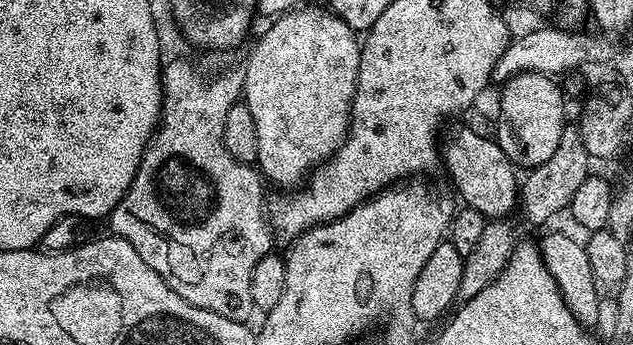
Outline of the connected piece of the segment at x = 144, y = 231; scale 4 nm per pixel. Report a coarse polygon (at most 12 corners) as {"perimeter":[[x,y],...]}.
{"perimeter":[[161,71],[161,121],[109,213],[183,300],[255,314],[262,175],[223,144],[238,71]]}

